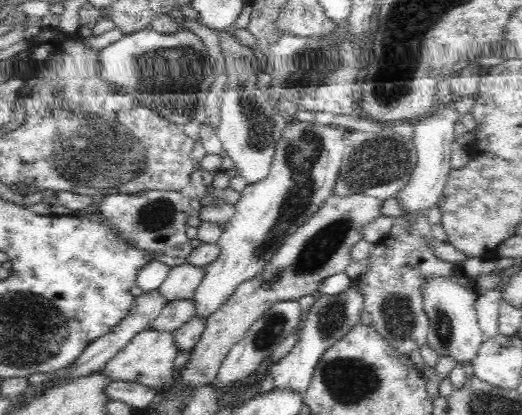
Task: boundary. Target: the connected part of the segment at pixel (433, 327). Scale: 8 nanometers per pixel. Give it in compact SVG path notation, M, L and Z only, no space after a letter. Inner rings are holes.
M426 276L422 280L421 296L423 310L429 320L427 344L430 348L436 350L440 356L454 358L458 364L473 360L484 341L477 321L476 293L453 277Z

